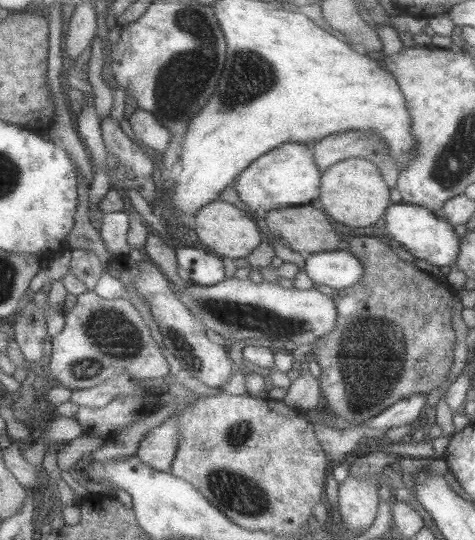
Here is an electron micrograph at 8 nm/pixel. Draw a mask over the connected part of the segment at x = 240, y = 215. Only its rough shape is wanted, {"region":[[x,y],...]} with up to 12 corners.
{"region":[[219,199],[196,213],[205,248],[249,258],[266,240],[250,214]]}

